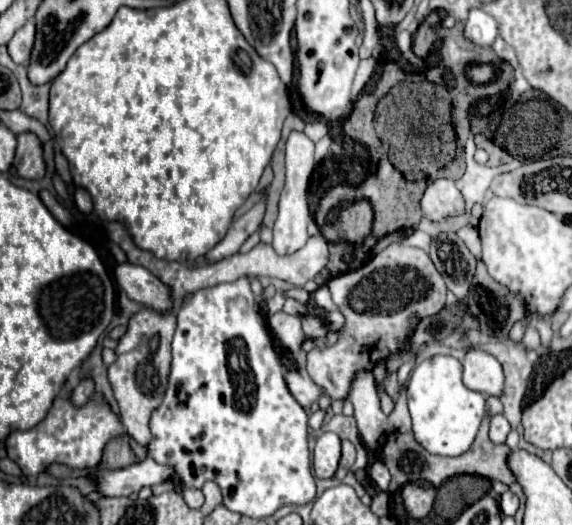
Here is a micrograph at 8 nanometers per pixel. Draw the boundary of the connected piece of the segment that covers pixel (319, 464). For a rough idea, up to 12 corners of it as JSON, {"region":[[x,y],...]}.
{"region":[[324,432],[314,448],[314,474],[332,478],[340,462],[340,438]]}

